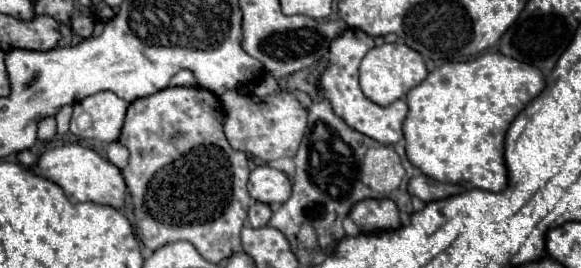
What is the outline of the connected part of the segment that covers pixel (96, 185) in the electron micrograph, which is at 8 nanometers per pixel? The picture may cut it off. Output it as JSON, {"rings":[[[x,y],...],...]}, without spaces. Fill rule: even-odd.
{"rings":[[[67,144],[59,148],[49,148],[45,150],[39,160],[31,166],[35,174],[41,174],[43,178],[55,182],[57,186],[63,188],[67,198],[71,202],[97,202],[105,206],[119,208],[125,200],[125,180],[121,176],[121,170],[113,166],[109,160],[101,158],[95,150],[85,148],[81,144]]]}

